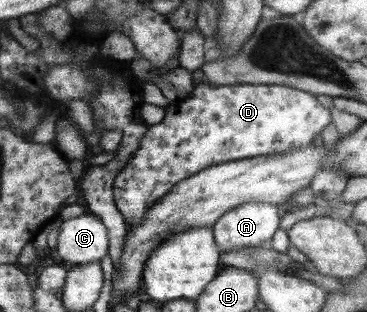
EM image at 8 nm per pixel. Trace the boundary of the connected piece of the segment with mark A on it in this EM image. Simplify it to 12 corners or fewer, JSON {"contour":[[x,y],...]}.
{"contour":[[242,204],[212,226],[225,252],[262,247],[278,230],[276,205]]}

